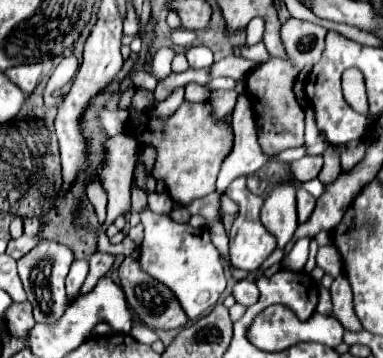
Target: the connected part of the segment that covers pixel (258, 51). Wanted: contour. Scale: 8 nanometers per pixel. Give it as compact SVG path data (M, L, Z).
M263 39L254 46L251 47L243 46L240 49L242 57L251 60L257 64L263 63L270 58L270 54L266 50Z

